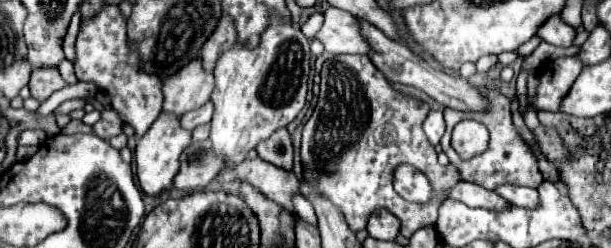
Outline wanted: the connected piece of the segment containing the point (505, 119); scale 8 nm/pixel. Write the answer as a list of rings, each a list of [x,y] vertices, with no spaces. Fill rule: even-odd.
[[[481,88],[481,94],[485,94],[489,100],[493,100],[493,110],[489,110],[489,114],[461,114],[457,110],[445,110],[445,122],[447,122],[447,130],[441,138],[441,146],[443,152],[447,154],[449,162],[459,170],[461,180],[465,182],[473,182],[473,184],[481,184],[489,190],[493,190],[493,186],[497,184],[515,184],[515,186],[529,186],[529,188],[537,188],[543,180],[539,168],[537,168],[537,160],[531,152],[531,148],[519,138],[513,120],[511,120],[511,112],[509,112],[509,100],[499,94],[499,90],[491,90],[491,88]],[[461,120],[477,120],[481,124],[487,126],[491,140],[489,140],[489,148],[481,154],[475,156],[471,160],[461,160],[457,158],[457,152],[453,152],[451,148],[451,130],[457,122]]]

